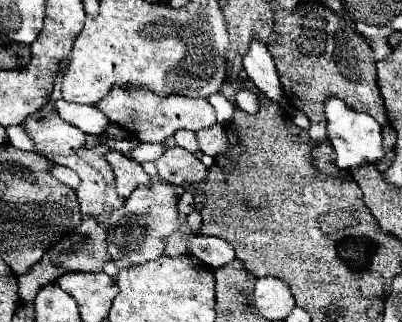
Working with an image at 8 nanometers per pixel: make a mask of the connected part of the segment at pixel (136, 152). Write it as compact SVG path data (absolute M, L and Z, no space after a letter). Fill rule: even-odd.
M139 143L135 149L129 151L131 157L139 163L145 163L145 161L155 161L161 153L163 153L163 145L161 143Z

